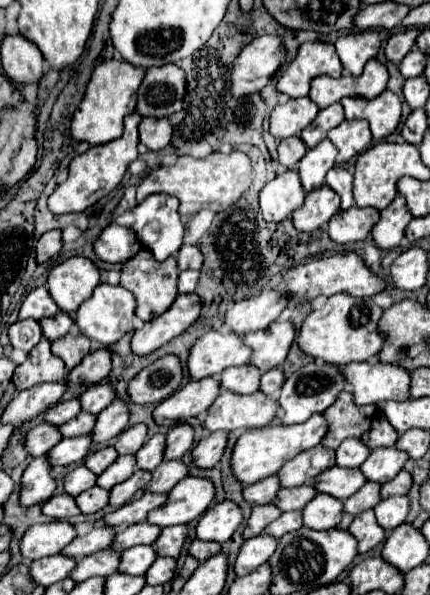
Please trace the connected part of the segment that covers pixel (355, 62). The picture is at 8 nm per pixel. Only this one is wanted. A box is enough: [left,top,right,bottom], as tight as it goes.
[335,31,381,77]

